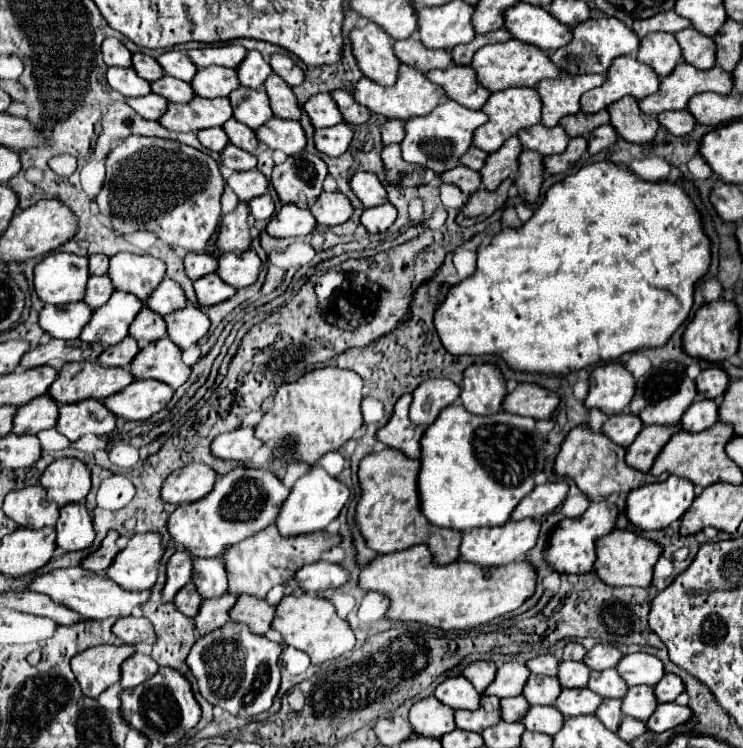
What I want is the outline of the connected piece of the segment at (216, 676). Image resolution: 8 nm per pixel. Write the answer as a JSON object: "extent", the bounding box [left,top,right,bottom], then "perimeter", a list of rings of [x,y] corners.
{"extent":[187,621,279,717],"perimeter":[[[229,621],[217,631],[211,631],[209,635],[199,637],[195,641],[187,657],[187,665],[197,679],[199,693],[211,705],[219,705],[231,715],[253,717],[257,713],[267,711],[279,691],[279,655],[279,643],[267,641],[261,635],[253,635],[245,625]]]}

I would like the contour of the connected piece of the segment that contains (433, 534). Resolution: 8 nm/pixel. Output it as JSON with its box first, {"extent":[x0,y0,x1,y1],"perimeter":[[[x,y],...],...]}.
{"extent":[355,449,461,565],"perimeter":[[[383,449],[381,453],[371,453],[359,463],[359,485],[361,497],[355,507],[355,525],[363,535],[369,549],[377,553],[395,553],[417,543],[429,545],[435,565],[453,563],[459,555],[461,533],[451,529],[441,529],[423,517],[417,499],[417,473],[419,461],[401,455],[397,449]]]}

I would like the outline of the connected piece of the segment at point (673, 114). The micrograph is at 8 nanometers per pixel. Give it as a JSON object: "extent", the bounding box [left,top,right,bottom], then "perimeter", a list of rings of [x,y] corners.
{"extent":[657,109,697,135],"perimeter":[[[683,109],[683,111],[667,111],[667,113],[657,115],[657,119],[673,135],[687,135],[695,127],[695,123],[697,123],[695,117],[689,113],[689,109]]]}

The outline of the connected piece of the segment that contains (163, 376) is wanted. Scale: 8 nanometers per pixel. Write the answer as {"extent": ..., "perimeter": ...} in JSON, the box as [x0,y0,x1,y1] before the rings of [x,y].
{"extent":[131,339,191,389],"perimeter":[[[159,339],[159,343],[149,343],[139,351],[131,365],[131,373],[135,379],[159,379],[177,389],[191,375],[191,367],[183,363],[181,355],[183,351],[179,351],[171,339]]]}

